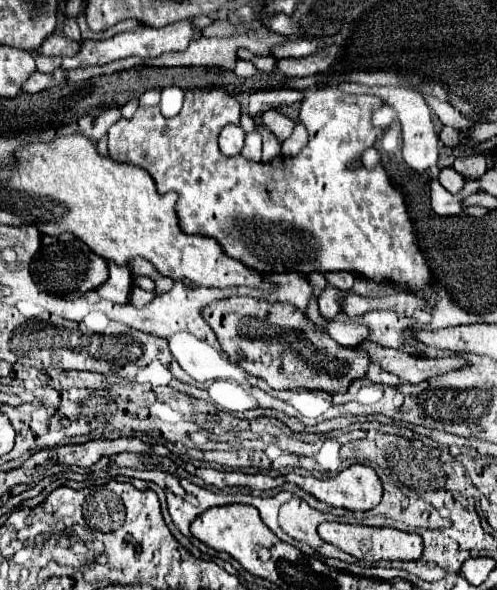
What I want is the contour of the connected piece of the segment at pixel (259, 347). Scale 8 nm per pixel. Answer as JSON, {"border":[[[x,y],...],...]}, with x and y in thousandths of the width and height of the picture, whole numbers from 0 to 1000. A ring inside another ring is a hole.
{"border":[[[463,502],[419,515],[406,525],[406,536],[439,569],[439,580],[463,610],[499,634],[531,641],[551,661],[612,658],[692,668],[704,658],[704,647],[732,641],[740,631],[740,597],[684,586],[592,515]]]}

